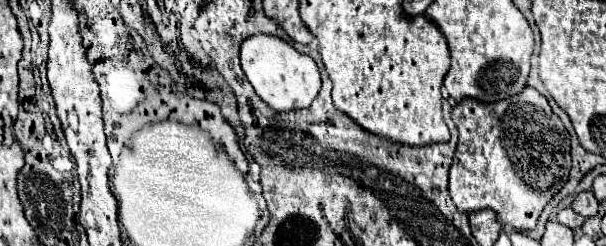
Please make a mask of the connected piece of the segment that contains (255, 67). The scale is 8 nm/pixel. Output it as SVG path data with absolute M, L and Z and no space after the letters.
M250 35L240 45L240 63L256 95L274 111L306 109L320 91L320 71L312 57L298 53L290 43L274 35Z

